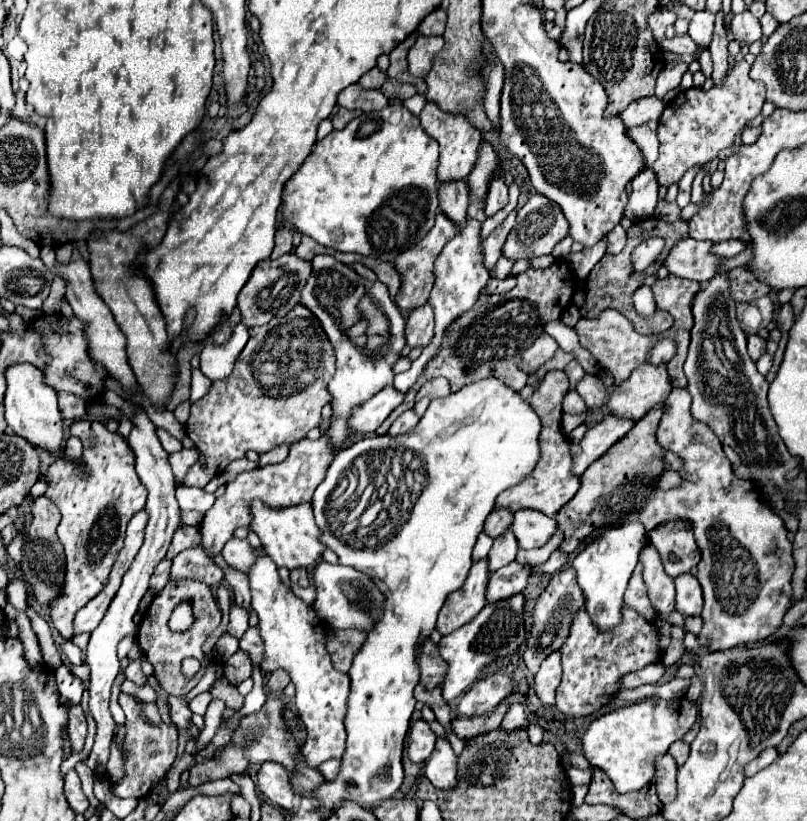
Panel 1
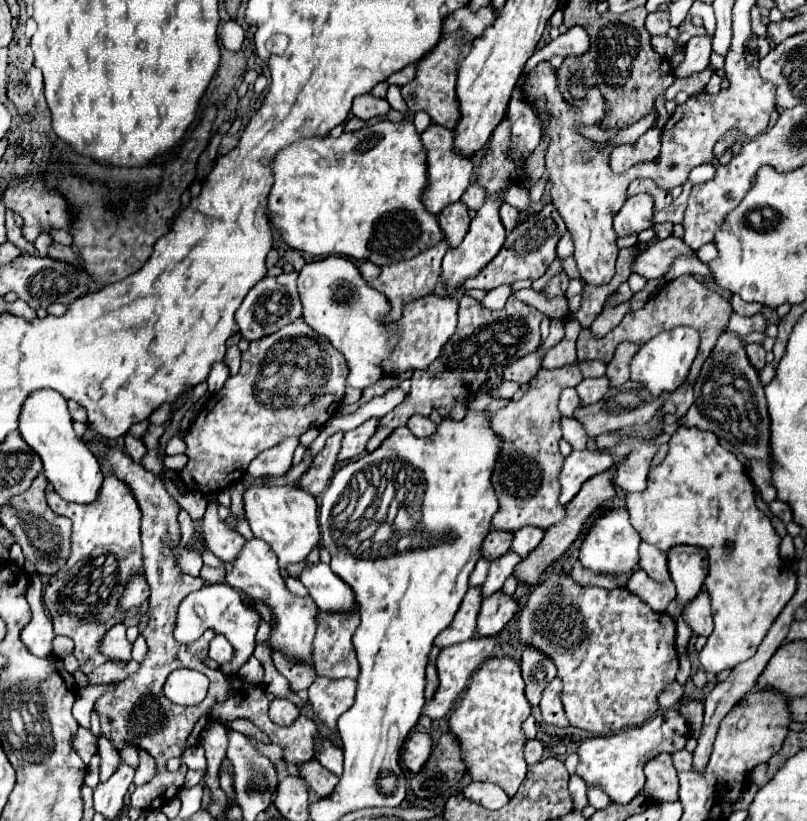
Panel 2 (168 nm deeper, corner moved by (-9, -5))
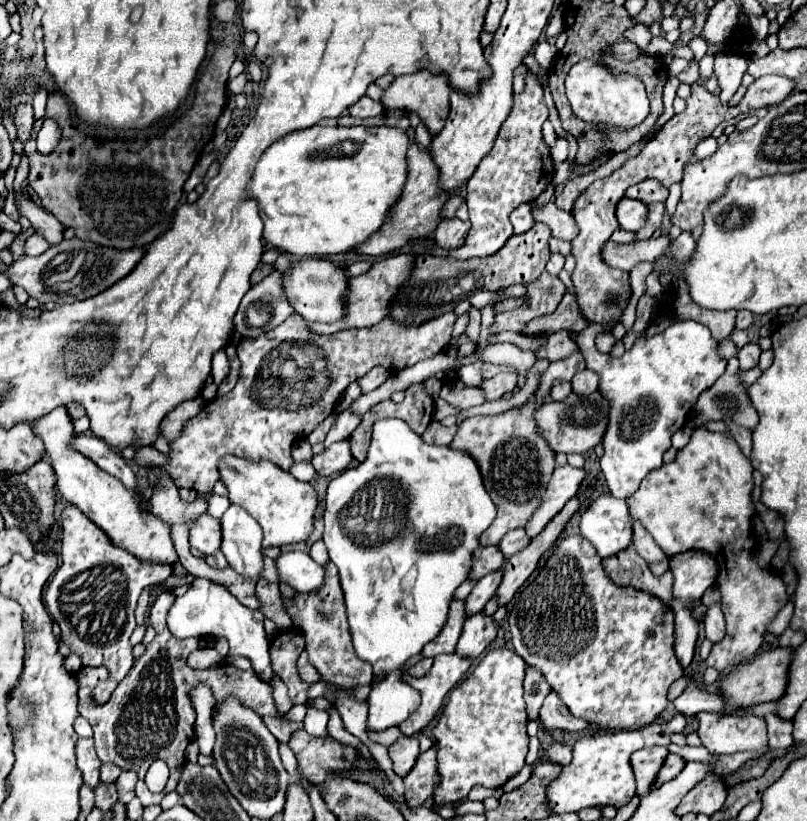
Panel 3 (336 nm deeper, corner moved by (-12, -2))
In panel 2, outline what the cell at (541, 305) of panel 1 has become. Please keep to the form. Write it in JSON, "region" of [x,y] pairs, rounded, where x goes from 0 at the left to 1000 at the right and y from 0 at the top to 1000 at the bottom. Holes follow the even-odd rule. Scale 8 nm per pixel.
{"region":[[[574,359],[569,367],[569,396],[561,410],[551,418],[544,437],[534,442],[529,449],[514,452],[509,459],[509,479],[502,484],[499,491],[494,491],[485,503],[472,508],[470,523],[465,530],[455,537],[452,549],[465,549],[472,537],[489,523],[504,515],[509,505],[527,505],[532,508],[537,498],[551,496],[559,498],[566,488],[574,488],[584,479],[603,479],[621,469],[621,452],[623,442],[646,437],[648,432],[663,428],[670,418],[668,408],[668,393],[675,384],[670,384],[665,376],[651,371],[648,367],[631,362],[623,379],[606,379],[594,371],[594,367],[581,364],[581,359]]]}

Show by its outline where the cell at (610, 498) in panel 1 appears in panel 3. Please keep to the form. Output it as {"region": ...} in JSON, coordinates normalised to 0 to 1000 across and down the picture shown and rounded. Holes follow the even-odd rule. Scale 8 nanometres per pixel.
{"region":[[[711,604],[699,619],[696,624],[691,624],[691,629],[686,629],[686,633],[682,633],[682,638],[677,638],[677,643],[647,670],[642,672],[642,677],[627,680],[627,687],[622,694],[625,704],[622,711],[615,721],[620,738],[629,736],[637,724],[642,721],[642,716],[657,704],[657,699],[667,692],[667,682],[672,680],[672,675],[686,665],[686,660],[694,655],[694,650],[699,648],[699,641],[704,638],[704,633],[719,621],[721,614],[721,604]]]}

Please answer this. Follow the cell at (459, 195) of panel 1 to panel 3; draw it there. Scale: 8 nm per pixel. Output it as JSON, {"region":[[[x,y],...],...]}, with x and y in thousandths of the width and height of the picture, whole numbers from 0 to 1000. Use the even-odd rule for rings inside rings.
{"region":[[[550,266],[538,283],[538,292],[553,305],[568,302],[575,297],[580,280],[582,280],[582,270],[575,270],[570,266]]]}

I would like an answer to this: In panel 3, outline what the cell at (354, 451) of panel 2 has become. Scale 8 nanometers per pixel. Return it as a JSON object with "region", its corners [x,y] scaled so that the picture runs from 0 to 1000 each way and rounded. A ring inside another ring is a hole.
{"region":[[[434,536],[414,538],[409,546],[404,546],[399,553],[387,558],[387,565],[397,580],[411,580],[421,577],[436,565],[436,551],[434,551]]]}

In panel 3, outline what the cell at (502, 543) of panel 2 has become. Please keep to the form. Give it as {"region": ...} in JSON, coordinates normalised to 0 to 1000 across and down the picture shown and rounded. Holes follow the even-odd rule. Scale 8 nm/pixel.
{"region":[[[595,665],[587,672],[587,687],[585,687],[585,697],[582,704],[595,706],[597,702],[602,702],[605,697],[620,694],[625,689],[625,675],[617,670],[617,665]]]}

